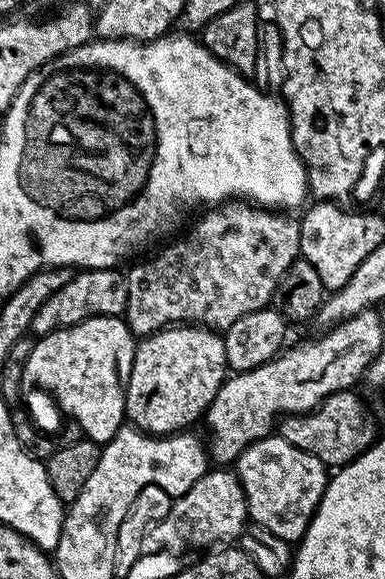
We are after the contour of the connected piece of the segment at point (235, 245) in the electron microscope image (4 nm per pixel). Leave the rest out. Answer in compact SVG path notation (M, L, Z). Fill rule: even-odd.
M227 200L203 214L206 215L183 238L176 239L147 262L135 261L135 266L125 271L128 300L124 317L131 334L154 334L175 324L197 324L207 330L225 332L240 316L267 309L280 276L300 257L300 228L289 213L259 208L245 200Z

